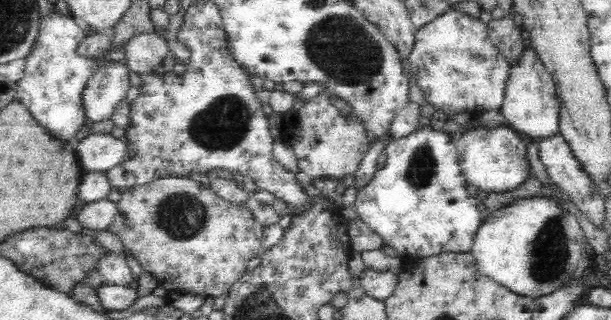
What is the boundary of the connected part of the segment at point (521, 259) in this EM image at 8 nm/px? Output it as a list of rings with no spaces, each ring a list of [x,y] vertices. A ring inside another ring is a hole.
[[[554,196],[532,197],[514,200],[502,208],[492,208],[484,222],[476,230],[470,254],[477,262],[478,270],[520,296],[538,298],[564,284],[582,258],[584,231],[574,214],[571,214]]]

